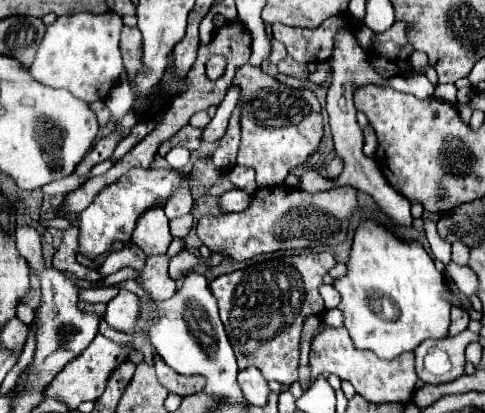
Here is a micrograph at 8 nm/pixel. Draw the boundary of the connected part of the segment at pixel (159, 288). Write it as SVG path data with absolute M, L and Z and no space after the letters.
M175 238L167 250L167 254L159 254L159 256L147 256L145 266L139 270L139 278L137 282L143 286L143 290L153 296L153 300L169 300L171 294L175 294L177 286L175 280L169 278L169 274L165 274L167 266L169 266L169 258L175 256L181 248L185 248L185 244Z

